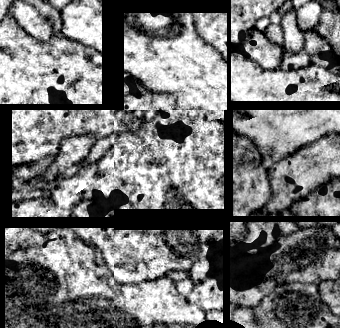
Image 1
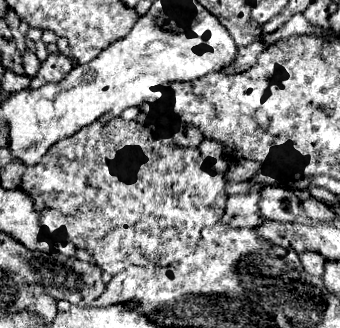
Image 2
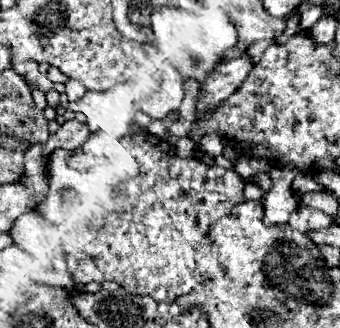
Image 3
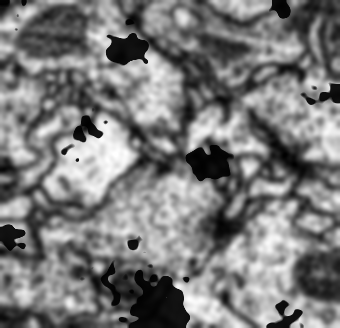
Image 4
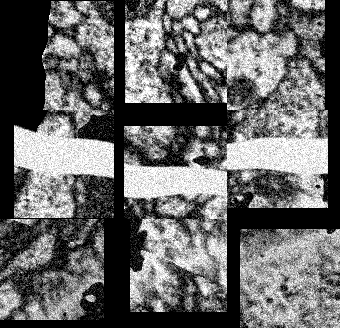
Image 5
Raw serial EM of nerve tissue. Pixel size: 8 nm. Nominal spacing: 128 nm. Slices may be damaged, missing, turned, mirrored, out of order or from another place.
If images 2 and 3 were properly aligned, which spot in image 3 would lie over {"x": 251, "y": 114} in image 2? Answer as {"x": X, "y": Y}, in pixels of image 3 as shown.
{"x": 268, "y": 118}

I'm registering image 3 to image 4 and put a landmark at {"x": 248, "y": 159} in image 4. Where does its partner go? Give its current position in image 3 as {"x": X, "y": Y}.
{"x": 218, "y": 152}

